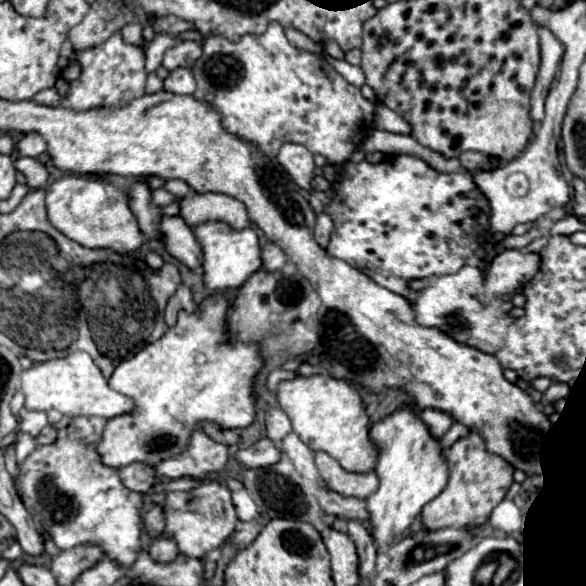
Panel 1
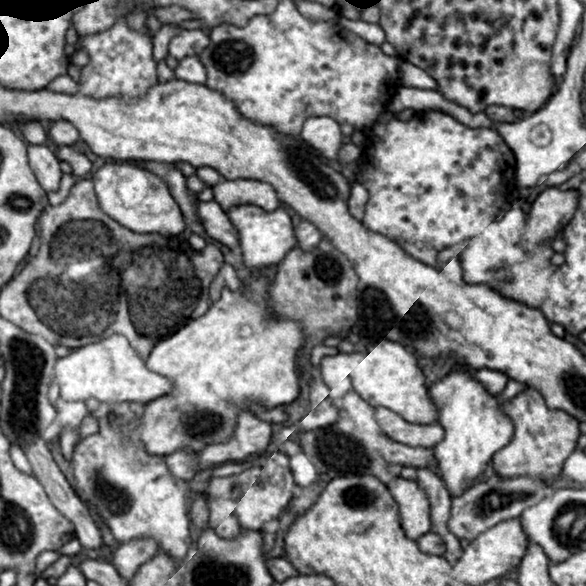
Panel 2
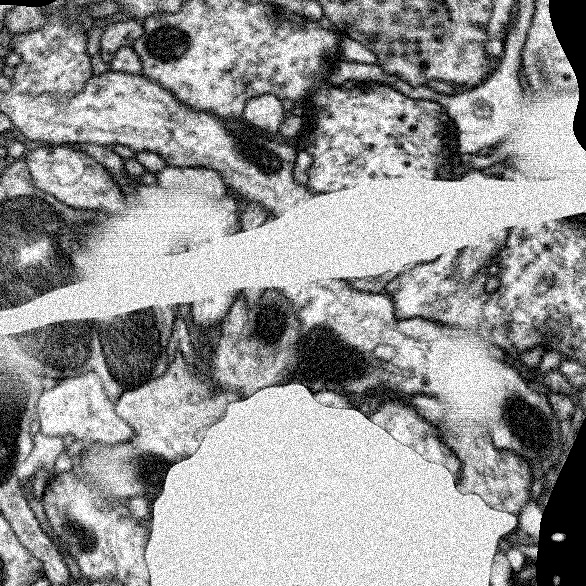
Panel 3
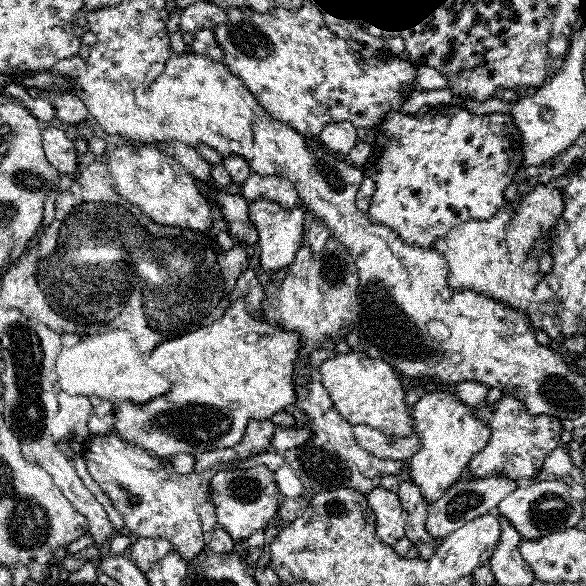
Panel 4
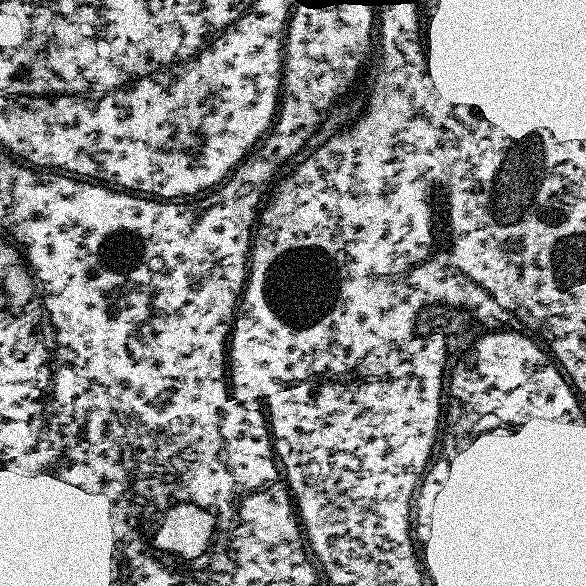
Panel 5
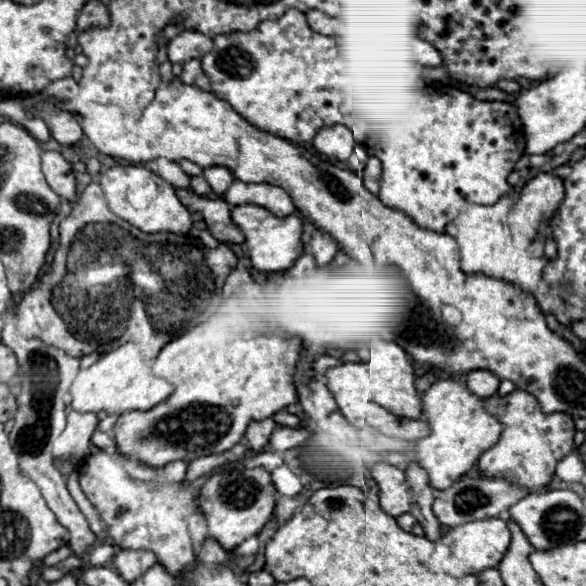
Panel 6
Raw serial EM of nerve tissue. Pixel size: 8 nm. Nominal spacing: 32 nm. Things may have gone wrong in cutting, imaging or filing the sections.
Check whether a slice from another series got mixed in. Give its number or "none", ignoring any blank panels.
5

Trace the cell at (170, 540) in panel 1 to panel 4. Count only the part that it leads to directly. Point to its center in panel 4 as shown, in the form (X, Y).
(221, 543)

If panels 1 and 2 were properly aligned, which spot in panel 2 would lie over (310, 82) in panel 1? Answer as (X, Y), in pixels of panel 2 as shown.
(327, 49)

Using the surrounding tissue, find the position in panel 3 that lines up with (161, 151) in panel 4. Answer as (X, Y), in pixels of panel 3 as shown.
(74, 149)

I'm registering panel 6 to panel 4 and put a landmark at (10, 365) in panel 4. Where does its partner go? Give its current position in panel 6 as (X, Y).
(28, 388)

